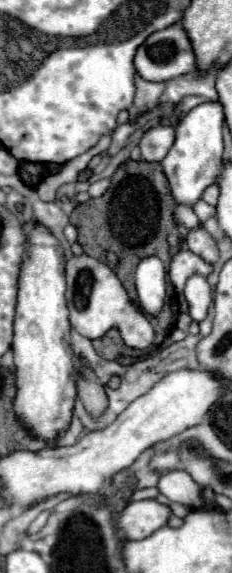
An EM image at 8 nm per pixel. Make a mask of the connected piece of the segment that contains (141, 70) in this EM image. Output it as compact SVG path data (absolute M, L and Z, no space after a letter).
M180 24L150 34L134 56L136 72L150 82L166 82L194 72L196 60Z

